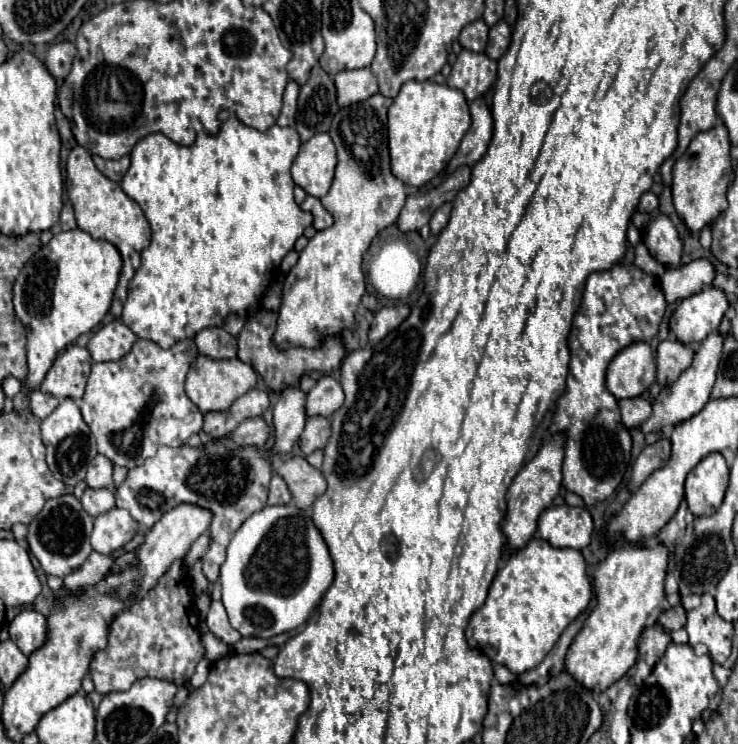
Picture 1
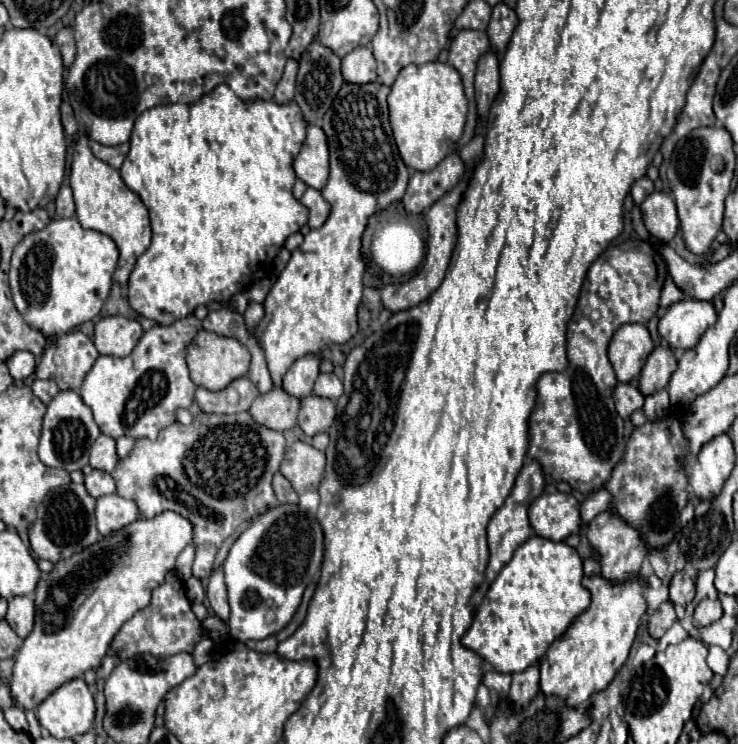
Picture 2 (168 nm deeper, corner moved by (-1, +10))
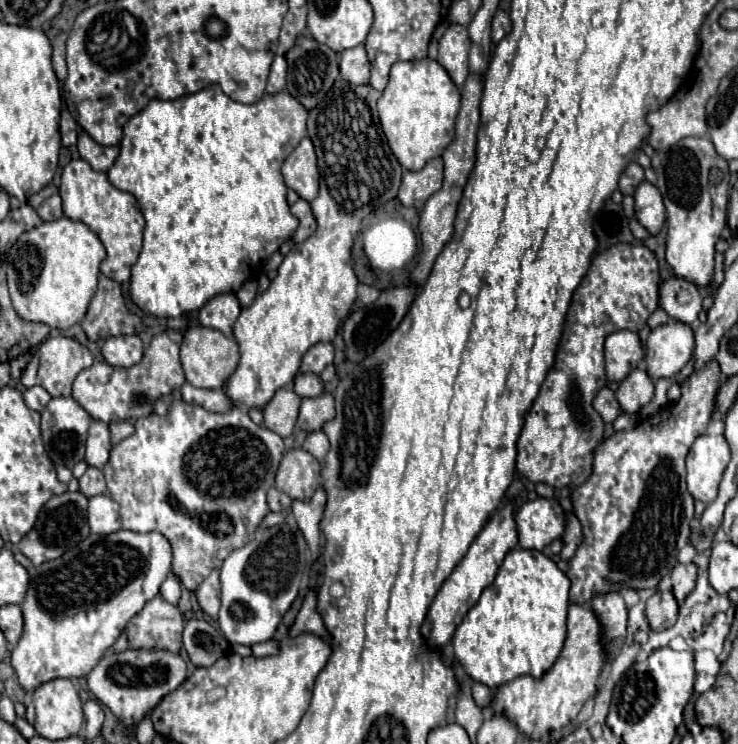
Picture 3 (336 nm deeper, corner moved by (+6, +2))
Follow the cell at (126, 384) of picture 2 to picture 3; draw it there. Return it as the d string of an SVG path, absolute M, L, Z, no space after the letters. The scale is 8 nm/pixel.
M167 329L151 339L143 359L133 367L111 367L105 361L95 361L89 369L83 369L77 375L77 381L73 383L73 399L91 415L91 419L107 425L153 415L155 403L161 397L173 395L185 383L185 373L179 361L181 341L181 329Z

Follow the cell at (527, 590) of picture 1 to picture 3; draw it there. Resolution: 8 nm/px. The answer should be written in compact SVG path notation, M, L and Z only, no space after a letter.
M515 547L507 553L491 586L485 589L453 635L455 659L479 683L499 687L519 675L541 677L559 657L567 637L569 577L541 551Z

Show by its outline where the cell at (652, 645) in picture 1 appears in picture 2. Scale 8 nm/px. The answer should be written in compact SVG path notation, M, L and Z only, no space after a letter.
M664 601L656 611L650 613L648 617L648 631L654 639L660 639L676 621L676 611L670 601Z

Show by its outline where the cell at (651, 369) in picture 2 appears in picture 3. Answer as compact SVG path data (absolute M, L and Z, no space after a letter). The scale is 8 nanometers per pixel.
M639 367L639 369L633 369L633 373L625 377L625 381L621 381L615 395L625 413L637 413L653 399L655 383L649 377L649 373L643 367Z

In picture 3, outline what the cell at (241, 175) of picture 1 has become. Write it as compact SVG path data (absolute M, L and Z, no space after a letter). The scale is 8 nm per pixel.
M211 85L203 91L185 95L175 101L153 99L143 111L139 111L125 123L123 139L121 139L121 153L119 153L115 165L107 171L107 175L109 175L109 181L117 189L127 191L137 199L139 209L145 217L143 249L139 253L139 261L133 265L131 283L129 283L129 297L143 313L149 313L153 317L179 317L183 313L201 309L207 301L211 301L217 295L237 293L241 289L241 285L253 275L253 269L259 265L259 261L269 259L271 253L275 253L283 241L291 239L291 235L299 227L299 221L289 211L289 205L285 199L287 187L281 177L281 165L305 135L307 135L307 111L297 99L289 97L289 93L285 93L285 91L275 93L275 95L265 93L261 101L257 101L253 105L245 105L245 103L239 103L239 101L233 101L231 97L227 97L219 85Z

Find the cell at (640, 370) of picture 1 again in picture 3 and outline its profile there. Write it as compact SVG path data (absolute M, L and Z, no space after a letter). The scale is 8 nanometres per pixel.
M617 331L605 339L605 369L609 381L623 381L643 359L639 335L633 331Z

